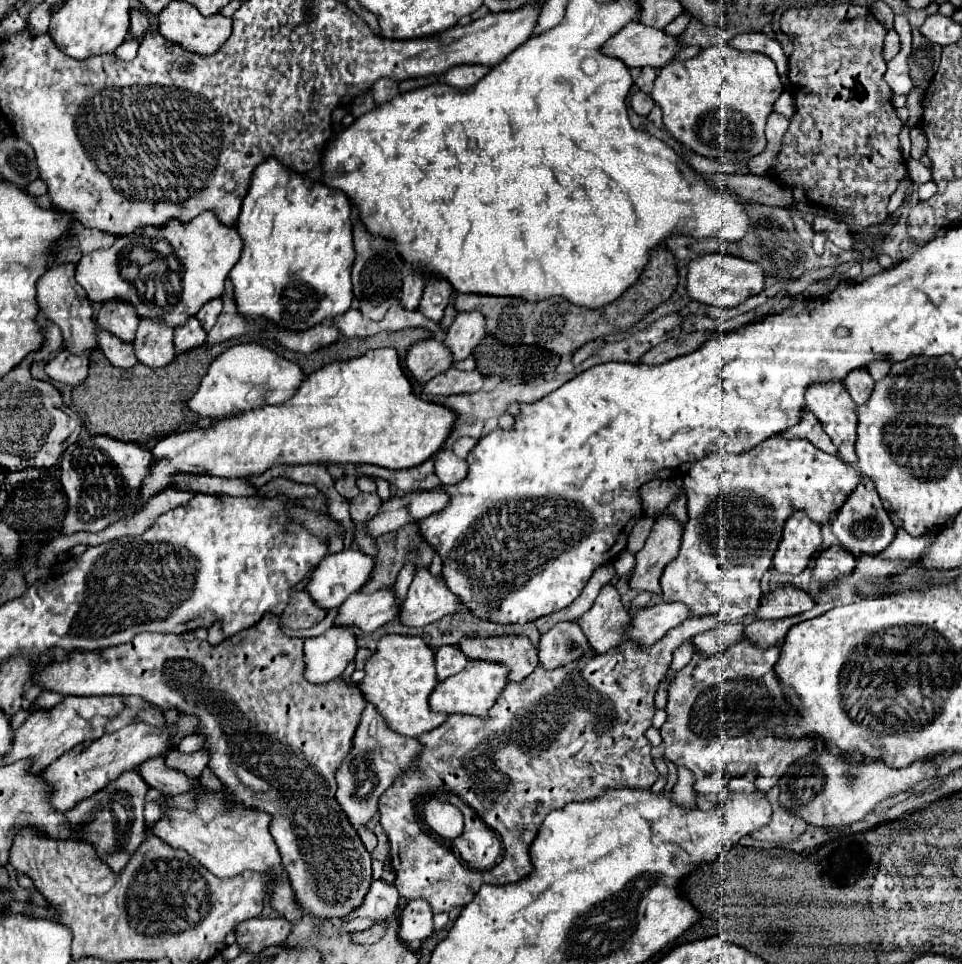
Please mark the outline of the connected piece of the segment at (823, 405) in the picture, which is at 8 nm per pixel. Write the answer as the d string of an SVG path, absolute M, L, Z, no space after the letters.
M818 383L806 391L806 407L818 417L832 443L838 447L838 457L844 463L854 465L856 451L856 425L858 407L850 399L842 383Z

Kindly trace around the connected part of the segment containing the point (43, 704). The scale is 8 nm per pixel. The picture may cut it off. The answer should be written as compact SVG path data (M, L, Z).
M42 691L38 695L38 699L34 701L34 709L36 711L44 711L44 709L50 709L50 707L56 707L64 697L60 693L54 693L54 691Z

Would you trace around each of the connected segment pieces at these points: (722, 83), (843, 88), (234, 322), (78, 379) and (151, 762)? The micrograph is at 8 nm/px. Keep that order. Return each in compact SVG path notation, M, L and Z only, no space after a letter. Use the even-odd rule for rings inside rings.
M718 45L702 49L688 61L664 65L650 95L662 107L664 127L676 141L698 155L738 165L764 151L766 119L782 91L784 87L770 57Z
M850 1L834 5L804 5L782 13L780 27L786 35L794 35L794 55L790 55L788 79L796 101L796 113L782 139L782 151L772 167L772 177L782 183L802 185L806 197L816 205L834 207L842 213L844 223L852 231L880 225L886 221L886 205L906 175L906 161L898 147L902 121L892 107L892 91L884 81L886 63L882 59L882 43L886 29L882 23L872 23L872 13L866 7Z
M230 279L226 281L226 289L222 295L224 301L224 309L218 317L218 323L208 331L206 337L206 345L216 345L222 341L228 341L232 337L240 337L244 333L246 321L236 313L236 301L234 301L234 287L230 283Z
M62 349L52 361L46 363L46 375L54 381L76 387L88 377L88 355L90 353L82 353L80 357L74 357L66 349Z
M162 757L156 759L146 759L146 763L140 763L136 767L138 775L146 781L148 787L158 789L162 795L180 795L190 789L190 779L186 775L170 769L164 765Z

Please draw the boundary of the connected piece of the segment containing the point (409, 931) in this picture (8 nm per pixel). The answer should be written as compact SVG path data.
M410 901L400 915L400 939L406 943L424 941L434 933L434 913L426 901Z

